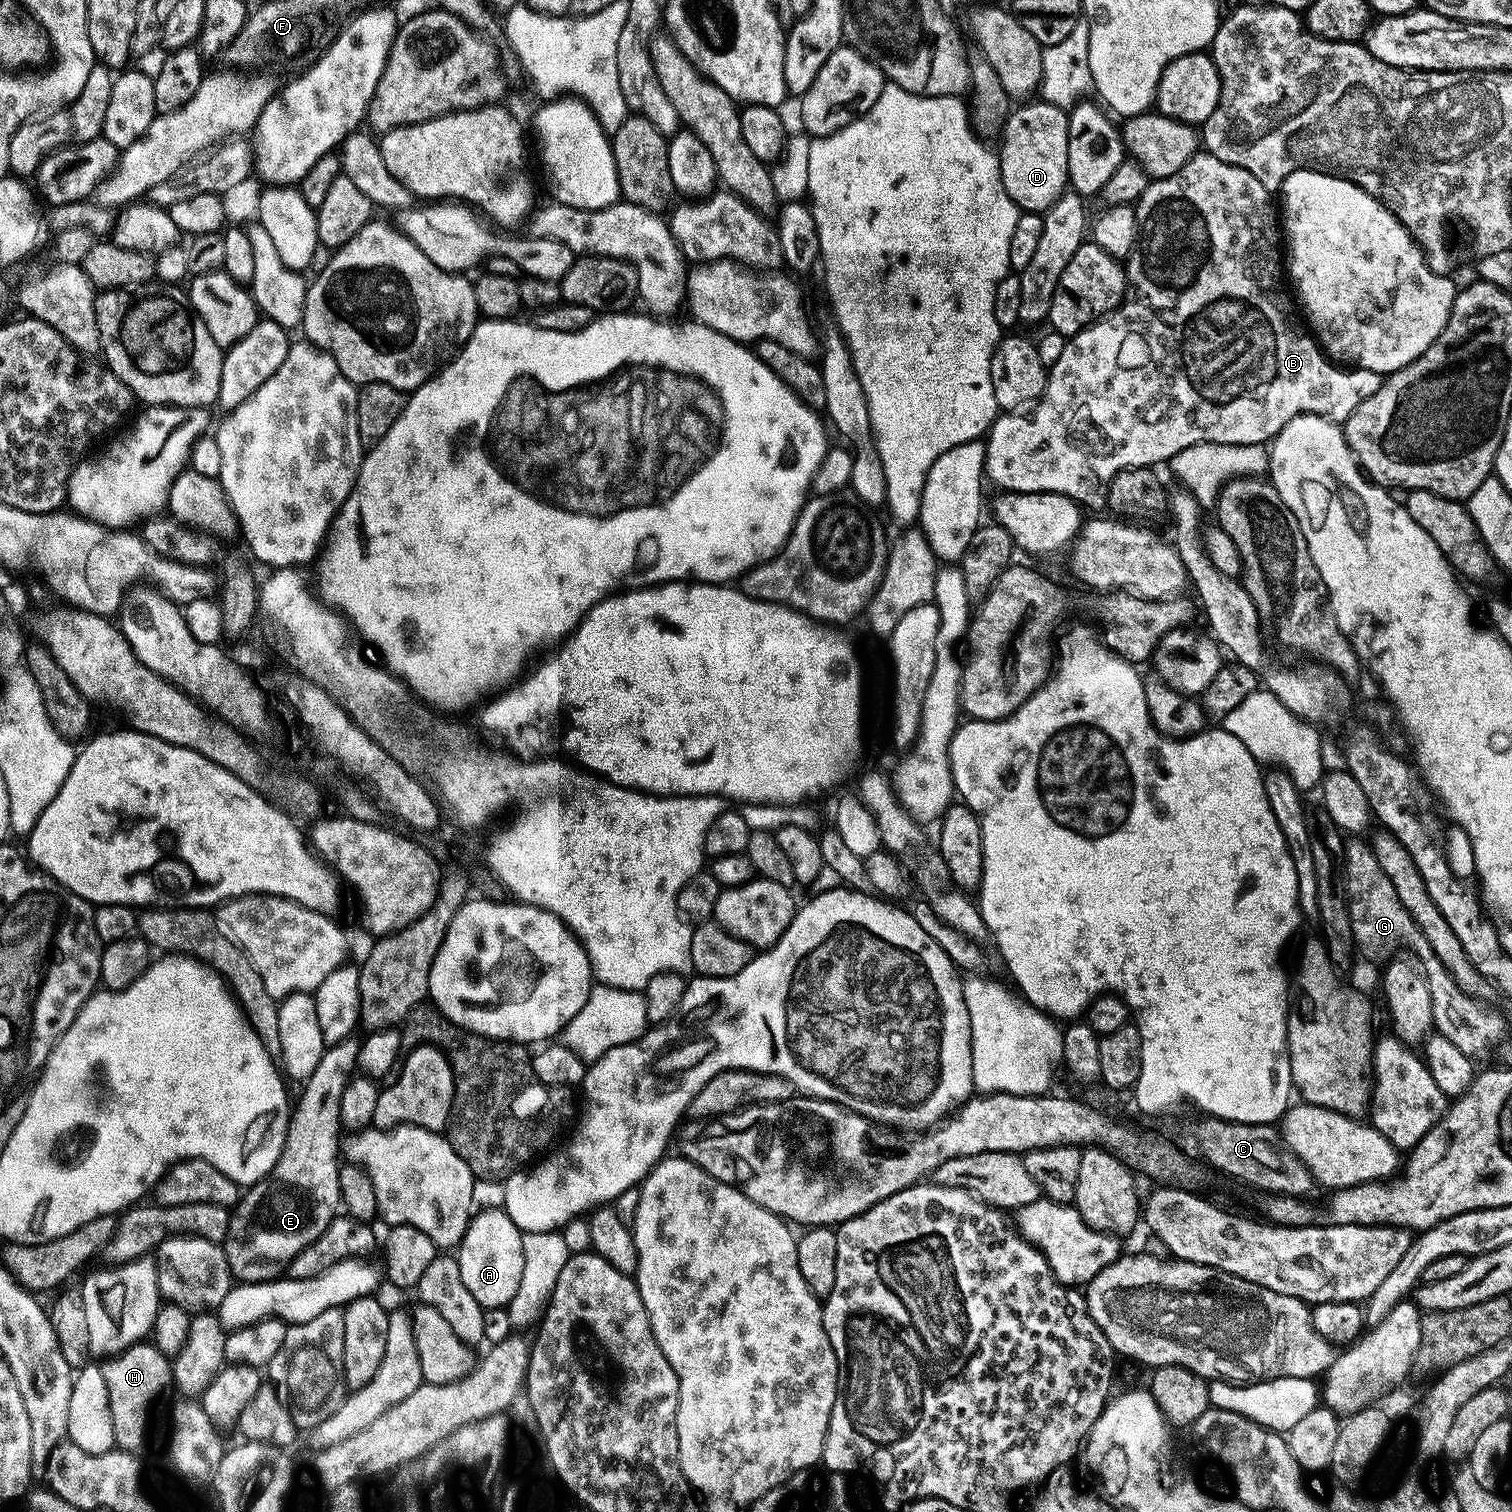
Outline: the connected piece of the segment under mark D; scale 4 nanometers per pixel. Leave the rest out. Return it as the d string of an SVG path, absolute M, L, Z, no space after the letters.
M1024 102L1013 107L1008 113L1008 121L1004 123L1002 139L999 141L998 155L1000 158L1000 173L1002 174L1002 186L1006 186L1006 194L1025 212L1047 212L1058 198L1063 196L1069 187L1068 182L1068 112L1053 104L1043 102Z

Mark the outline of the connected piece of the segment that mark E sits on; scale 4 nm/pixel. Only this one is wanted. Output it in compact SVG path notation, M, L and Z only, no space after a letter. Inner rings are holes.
M349 1038L338 1042L337 1044L330 1044L325 1047L322 1058L318 1062L317 1068L314 1069L314 1074L310 1074L308 1080L303 1081L300 1092L300 1097L295 1097L294 1107L291 1109L288 1118L288 1133L286 1134L286 1142L282 1146L282 1154L278 1158L278 1162L274 1166L274 1170L270 1170L270 1174L266 1178L262 1178L257 1184L251 1185L241 1195L240 1203L235 1208L231 1209L228 1218L228 1233L222 1245L228 1265L232 1271L233 1277L237 1281L247 1282L249 1284L260 1284L263 1280L275 1280L281 1275L282 1269L293 1260L296 1255L302 1250L306 1250L306 1246L310 1246L322 1233L330 1226L330 1222L336 1219L338 1213L341 1211L342 1205L340 1202L340 1187L338 1186L338 1174L342 1167L342 1125L340 1123L340 1103L342 1102L342 1090L346 1090L349 1080L352 1079L354 1073L357 1071L356 1063L358 1062L358 1050L360 1049L360 1040L356 1038Z

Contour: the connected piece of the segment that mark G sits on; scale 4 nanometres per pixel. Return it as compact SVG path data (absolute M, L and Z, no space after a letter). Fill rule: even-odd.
M1359 835L1347 837L1342 846L1348 849L1348 874L1350 874L1349 884L1344 886L1345 893L1349 899L1360 898L1356 909L1356 903L1349 903L1351 930L1353 934L1355 948L1362 948L1364 952L1363 961L1367 963L1381 963L1385 956L1393 957L1396 951L1411 950L1417 957L1420 970L1424 973L1427 985L1430 989L1430 996L1443 998L1446 994L1456 996L1456 984L1449 977L1449 972L1442 962L1438 961L1437 955L1430 948L1426 938L1423 937L1417 923L1407 913L1406 908L1399 901L1398 894L1395 893L1394 886L1391 885L1390 878L1382 871L1382 866L1374 856L1371 845L1367 839L1362 840ZM1374 952L1374 955L1372 955Z

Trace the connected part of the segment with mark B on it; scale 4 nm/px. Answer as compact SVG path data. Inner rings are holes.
M1197 154L1197 155L1194 155L1194 156L1192 156L1192 157L1191 157L1191 158L1190 158L1190 162L1186 162L1186 166L1182 166L1182 170L1178 170L1178 174L1170 174L1170 175L1169 175L1169 176L1167 176L1167 177L1166 177L1166 178L1162 178L1162 179L1161 179L1161 180L1152 180L1152 181L1151 181L1151 183L1149 183L1149 185L1148 185L1148 188L1147 188L1147 189L1146 189L1146 190L1145 190L1145 191L1144 191L1144 193L1143 193L1143 194L1142 194L1142 195L1141 195L1141 196L1140 196L1140 199L1139 199L1139 200L1137 200L1137 201L1136 201L1136 203L1135 203L1135 205L1134 205L1134 207L1135 207L1135 210L1136 210L1136 221L1137 221L1137 222L1138 222L1138 230L1139 230L1139 231L1140 231L1140 234L1139 234L1139 237L1138 237L1138 239L1137 239L1137 241L1136 241L1136 249L1134 249L1134 251L1133 251L1133 252L1132 252L1132 254L1131 254L1131 256L1129 256L1129 257L1128 257L1128 259L1127 259L1127 261L1126 261L1126 275L1127 275L1127 278L1128 278L1128 290L1127 290L1127 293L1126 293L1126 295L1125 295L1125 297L1124 297L1124 302L1123 302L1123 304L1121 304L1121 305L1120 305L1120 307L1118 307L1118 308L1116 308L1116 309L1114 309L1114 310L1113 310L1113 312L1112 312L1112 313L1110 313L1110 315L1108 315L1108 316L1103 316L1103 318L1101 318L1101 319L1100 319L1100 320L1098 320L1098 321L1096 321L1096 323L1095 323L1095 324L1093 324L1093 325L1092 325L1092 327L1090 327L1090 328L1083 328L1083 330L1082 330L1082 331L1080 331L1080 332L1079 332L1079 334L1078 334L1078 335L1077 335L1077 336L1069 336L1069 337L1067 337L1067 339L1065 339L1065 341L1064 341L1064 349L1063 349L1063 350L1062 350L1062 358L1058 358L1058 362L1054 362L1054 363L1053 363L1053 364L1051 364L1051 366L1050 366L1050 367L1049 367L1049 368L1048 368L1048 385L1047 385L1047 386L1046 386L1046 387L1045 387L1045 388L1044 388L1044 392L1043 392L1043 394L1042 394L1042 395L1040 395L1040 398L1039 398L1039 400L1037 400L1037 401L1036 401L1036 403L1035 403L1035 405L1034 405L1034 407L1033 407L1033 408L1032 408L1032 409L1031 409L1031 412L1032 412L1032 411L1033 411L1033 412L1032 412L1032 420L1031 420L1031 418L1030 418L1030 417L1028 417L1028 416L1024 416L1024 415L1028 415L1028 414L1000 414L1000 415L997 415L997 417L996 417L996 420L995 420L995 422L994 422L994 423L992 423L992 427L991 427L991 428L989 428L989 429L988 429L988 431L987 431L987 433L986 433L986 443L987 443L987 452L986 452L986 454L985 454L985 462L984 462L984 471L985 471L985 473L986 473L986 476L987 476L987 479L988 479L988 480L989 480L989 481L990 481L990 479L992 479L992 480L993 480L993 482L994 482L994 483L996 483L996 484L998 484L998 485L999 485L999 486L998 486L998 488L999 488L999 489L1002 489L1002 490L1003 490L1003 491L1006 491L1006 492L1057 492L1057 493L1058 493L1058 494L1062 494L1062 495L1063 495L1063 496L1068 496L1068 497L1070 497L1070 499L1072 499L1072 500L1074 500L1074 501L1076 501L1076 503L1077 503L1077 504L1079 504L1079 505L1081 505L1081 506L1083 506L1083 507L1084 507L1084 508L1085 508L1085 509L1088 509L1088 508L1100 508L1100 507L1101 507L1101 508L1102 508L1102 509L1103 509L1103 508L1104 508L1104 507L1105 507L1105 504L1106 504L1106 485L1107 485L1107 483L1108 483L1108 481L1110 481L1110 480L1113 480L1113 478L1115 478L1115 476L1116 476L1116 474L1117 474L1117 473L1118 473L1118 472L1121 472L1121 471L1122 471L1122 470L1123 470L1123 469L1124 469L1124 468L1146 468L1146 467L1149 467L1149 466L1160 466L1160 463L1162 463L1162 462L1163 462L1163 460L1164 460L1164 463L1165 463L1165 462L1168 462L1168 461L1171 461L1171 458L1172 458L1172 456L1173 456L1173 455L1174 455L1174 454L1178 454L1178 450L1186 450L1186 446L1194 446L1194 445L1195 445L1195 444L1263 444L1263 445L1267 445L1267 444L1268 444L1268 443L1269 443L1269 442L1271 442L1271 441L1273 441L1273 440L1275 440L1275 438L1276 438L1276 435L1278 435L1278 434L1279 434L1279 433L1280 433L1280 431L1281 431L1281 430L1282 430L1282 426L1286 426L1286 422L1290 422L1290 421L1291 421L1291 420L1293 420L1293 418L1294 418L1294 417L1295 417L1295 416L1306 416L1306 415L1310 415L1310 416L1325 416L1325 418L1327 418L1327 419L1328 419L1328 420L1335 420L1335 421L1337 421L1337 422L1343 422L1343 421L1345 421L1345 420L1347 420L1347 419L1348 419L1348 415L1350 415L1350 414L1351 414L1351 412L1353 412L1353 410L1355 410L1355 409L1356 409L1356 408L1357 408L1357 407L1358 407L1358 405L1360 405L1360 403L1361 403L1361 402L1362 402L1362 401L1363 401L1363 400L1365 400L1365 399L1366 399L1366 398L1370 398L1370 394L1374 394L1374 393L1375 393L1375 392L1377 392L1377 391L1378 391L1378 390L1379 390L1379 388L1380 388L1380 385L1381 385L1381 383L1382 383L1382 376L1381 376L1381 375L1380 375L1380 374L1378 374L1378 373L1375 373L1375 372L1373 372L1373 371L1372 371L1372 370L1366 370L1366 369L1362 369L1362 368L1355 368L1355 367L1353 367L1353 368L1352 368L1352 369L1351 369L1351 370L1349 370L1349 369L1348 369L1348 368L1347 368L1347 367L1344 367L1344 366L1337 366L1337 365L1336 365L1336 364L1335 364L1335 363L1333 363L1333 361L1332 361L1332 360L1330 360L1330 359L1328 359L1328 358L1326 358L1326 356L1325 356L1325 353L1324 353L1324 352L1323 352L1323 351L1322 351L1322 349L1321 349L1321 347L1320 347L1320 345L1319 345L1319 344L1318 344L1318 343L1317 343L1317 341L1316 341L1316 340L1315 340L1315 339L1313 339L1313 337L1312 337L1312 336L1311 336L1311 335L1310 335L1310 332L1309 332L1309 329L1308 329L1308 328L1307 328L1307 327L1305 327L1305 325L1304 325L1304 324L1303 324L1303 323L1302 323L1302 320L1301 320L1301 318L1300 318L1300 320L1299 320L1299 318L1298 318L1298 317L1296 317L1296 312L1295 312L1295 310L1294 310L1294 309L1292 309L1292 300L1291 300L1291 298L1290 298L1290 297L1288 297L1288 292L1287 292L1287 290L1286 290L1286 289L1284 289L1284 282L1285 282L1285 283L1286 283L1286 268L1285 268L1285 265L1284 265L1284 264L1283 264L1283 263L1282 263L1282 258L1281 258L1281 262L1280 262L1280 248L1281 248L1281 252L1282 252L1282 224L1281 224L1281 221L1280 221L1280 220L1279 220L1279 219L1278 219L1278 208L1277 208L1277 205L1276 205L1276 208L1275 208L1275 206L1274 206L1274 205L1272 205L1272 199L1274 199L1274 196L1273 196L1273 193L1271 193L1271 192L1268 192L1268 190L1267 190L1267 189L1266 189L1266 188L1265 188L1265 187L1264 187L1264 186L1262 186L1262 183L1261 183L1261 182L1258 182L1258 180L1257 180L1257 178L1254 178L1254 176L1253 176L1253 174L1250 174L1250 172L1249 172L1249 171L1248 171L1248 170L1246 170L1246 169L1240 169L1240 168L1239 168L1239 167L1238 167L1238 166L1234 166L1234 165L1227 165L1227 164L1226 164L1226 162L1220 162L1220 161L1219 161L1219 160L1218 160L1218 158L1216 158L1216 157L1214 157L1214 156L1212 156L1212 155L1209 155L1209 154ZM1092 424L1093 424L1093 426L1094 426L1094 427L1096 427L1096 428L1097 428L1097 430L1098 430L1098 431L1100 431L1100 432L1101 432L1101 434L1102 434L1102 435L1104 435L1104 436L1105 436L1105 438L1106 438L1106 439L1108 439L1108 440L1099 440L1099 438L1098 438L1098 437L1096 437L1096 436L1092 436Z

